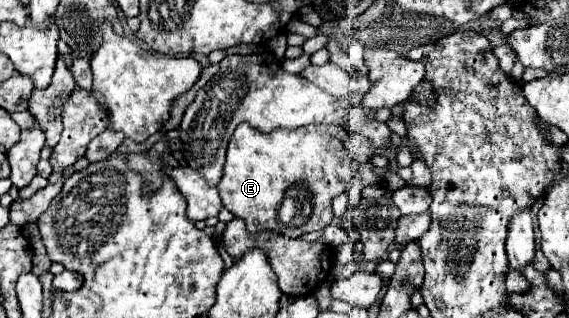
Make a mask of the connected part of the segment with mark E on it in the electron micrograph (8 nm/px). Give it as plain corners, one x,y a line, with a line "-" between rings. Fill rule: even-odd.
247,123
237,125
227,147
223,179
217,185
223,207
229,209
235,217
243,219
249,233
275,231
289,239
299,239
305,233
325,229
335,217
331,211
331,201
347,189
349,179
357,173
359,165
369,163
369,155
373,153
369,147
369,139
353,135
351,157
339,137
351,137
351,133
345,131
341,125
307,125
299,129
275,129
271,133
259,133

